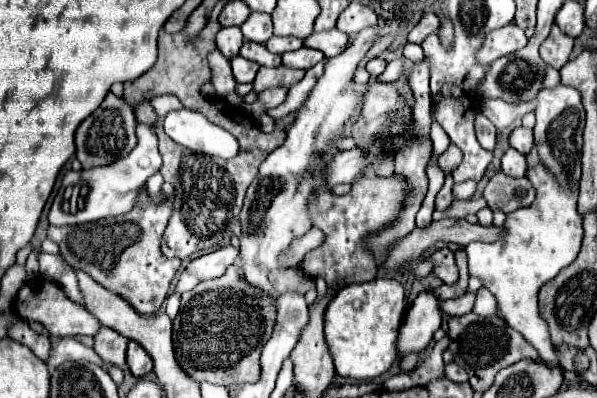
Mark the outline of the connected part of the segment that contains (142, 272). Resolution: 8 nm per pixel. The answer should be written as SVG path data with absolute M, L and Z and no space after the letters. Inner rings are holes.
M142 187L142 195L138 195L134 211L128 211L126 215L118 217L106 217L102 221L86 225L48 227L48 237L58 243L60 255L68 261L68 265L82 269L106 289L122 295L138 313L152 315L160 309L162 301L166 299L170 281L174 279L180 267L180 261L166 259L160 251L160 237L172 215L172 205L172 195L166 199L166 203L152 203L146 187ZM118 245L128 245L120 253L120 257Z

